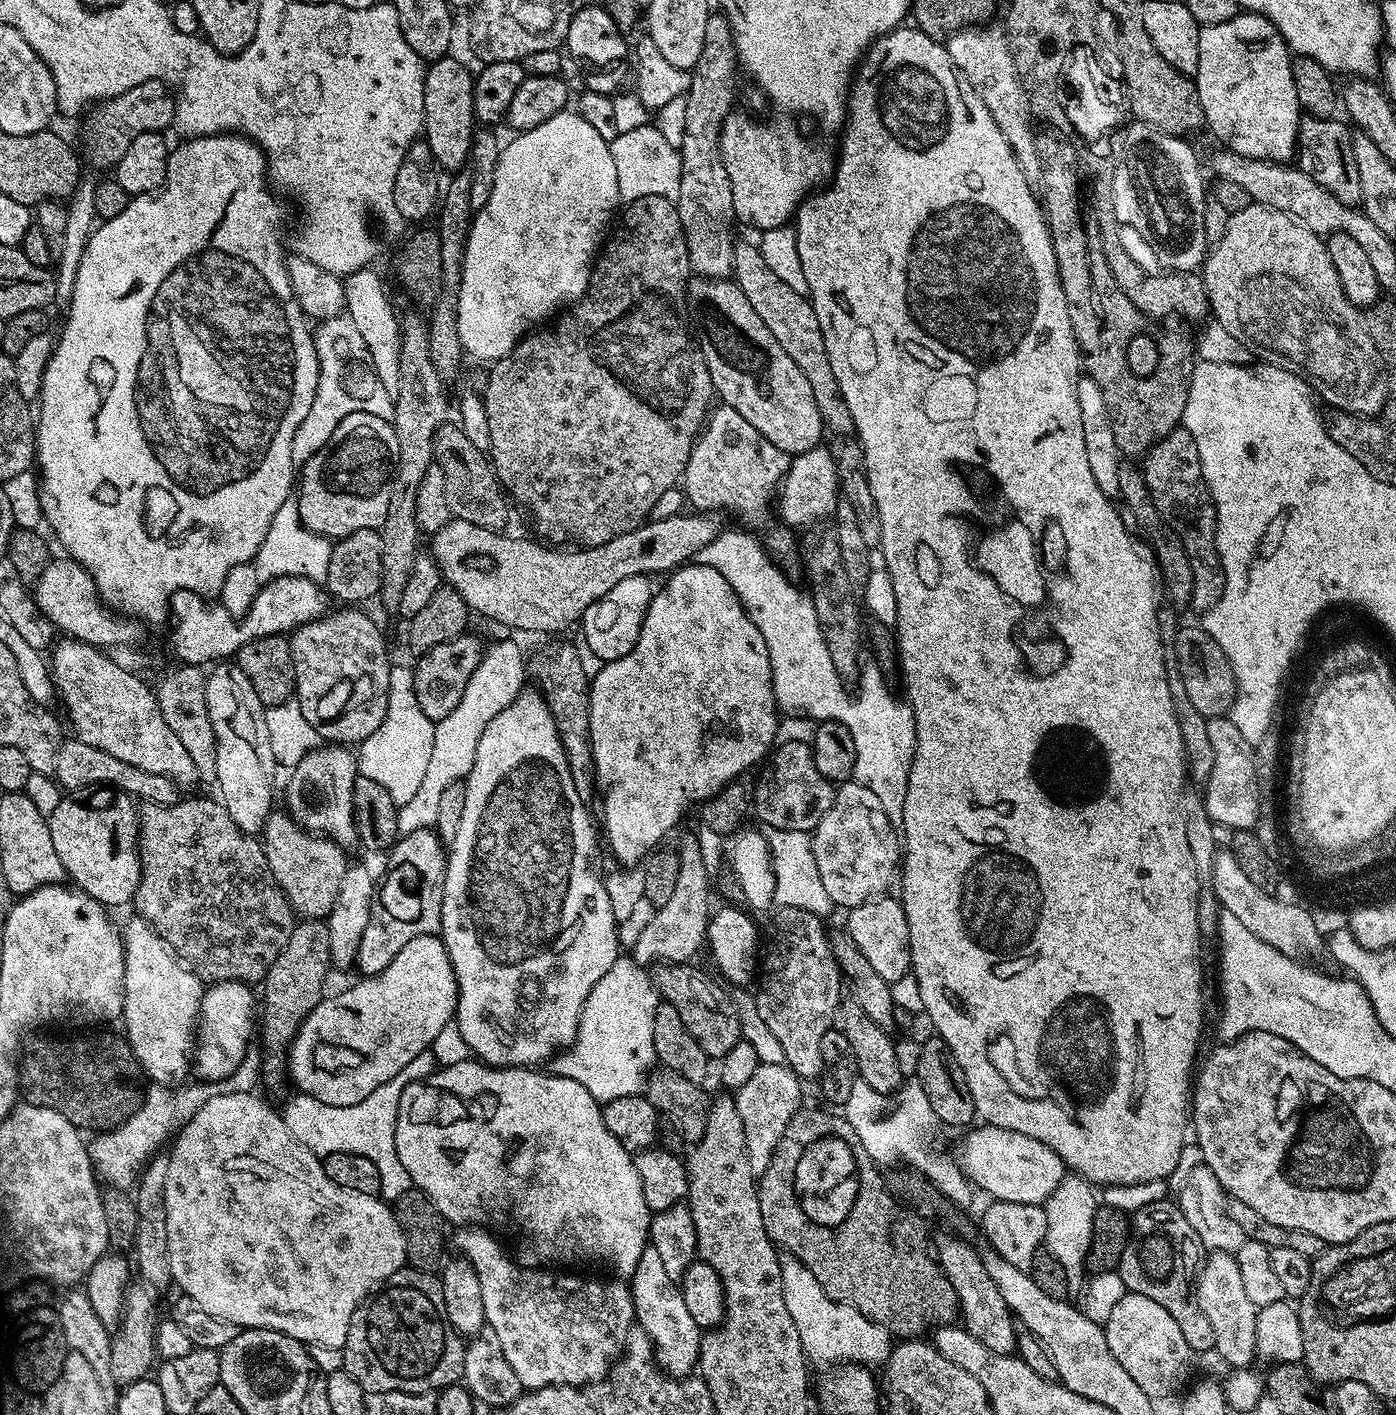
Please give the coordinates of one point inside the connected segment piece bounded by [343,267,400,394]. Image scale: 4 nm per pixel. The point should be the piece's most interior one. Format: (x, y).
(364, 299)

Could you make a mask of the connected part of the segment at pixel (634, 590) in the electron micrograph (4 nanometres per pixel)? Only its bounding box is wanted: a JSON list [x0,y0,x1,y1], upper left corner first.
[582,576,654,662]

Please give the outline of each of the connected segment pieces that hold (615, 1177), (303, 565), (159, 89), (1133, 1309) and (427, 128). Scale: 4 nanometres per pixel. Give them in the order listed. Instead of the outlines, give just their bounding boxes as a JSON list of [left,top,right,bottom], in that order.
[[394,1058,652,1278],[254,498,333,585],[84,80,176,169],[1102,1291,1194,1398],[423,55,476,174]]

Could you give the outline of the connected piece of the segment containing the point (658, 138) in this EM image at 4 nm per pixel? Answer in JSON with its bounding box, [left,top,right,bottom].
[611,124,681,201]

